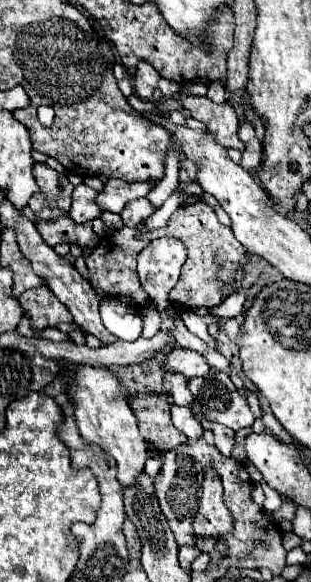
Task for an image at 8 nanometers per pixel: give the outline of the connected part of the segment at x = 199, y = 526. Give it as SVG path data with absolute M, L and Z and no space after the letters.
M204 470L202 482L202 500L198 516L192 522L192 530L196 536L224 536L232 532L232 514L226 510L222 502L222 484L218 480L216 470Z

